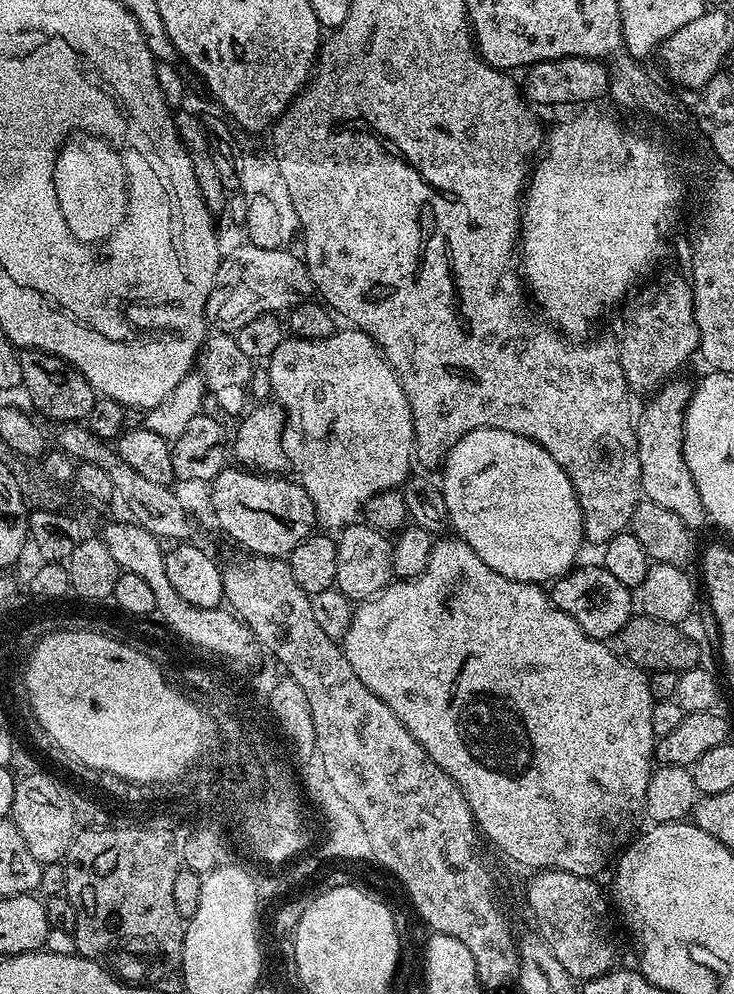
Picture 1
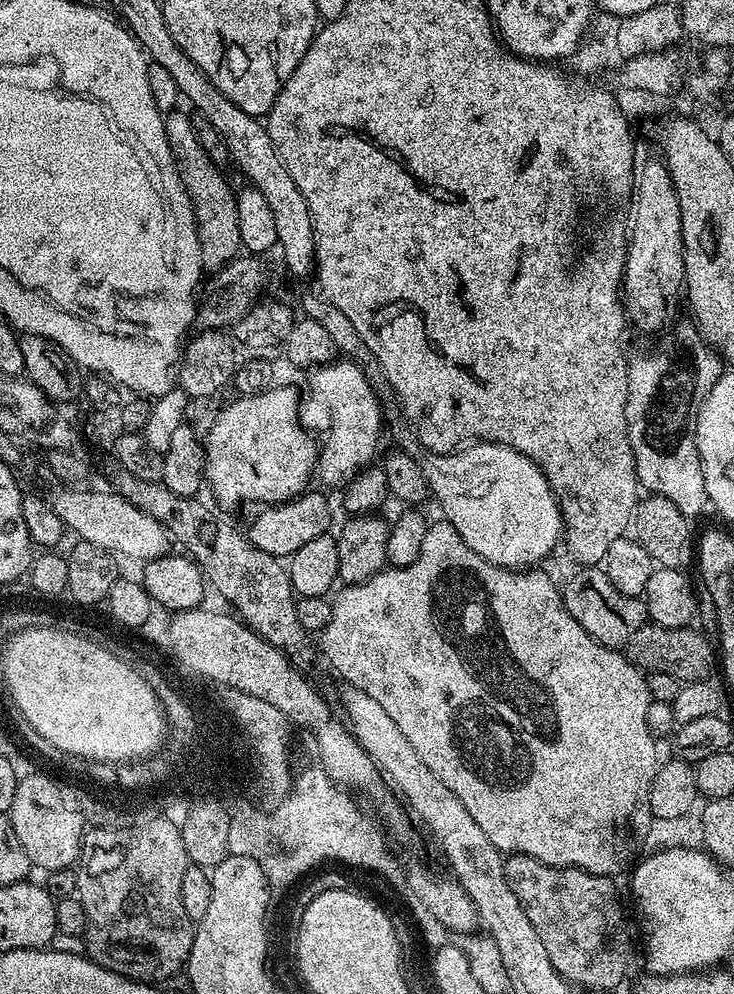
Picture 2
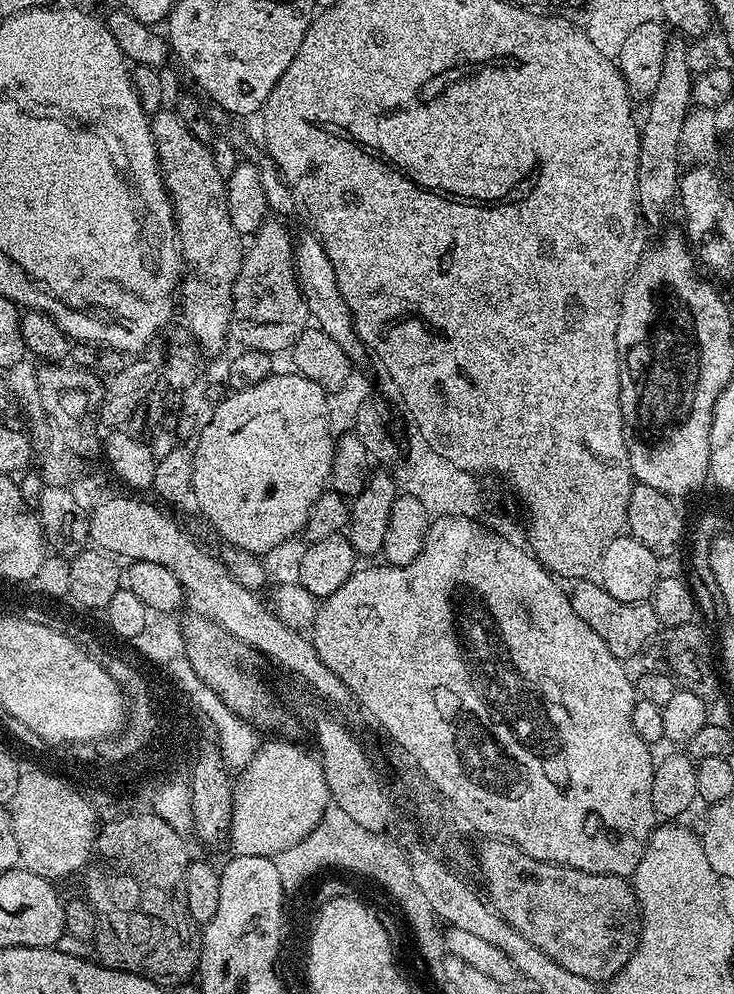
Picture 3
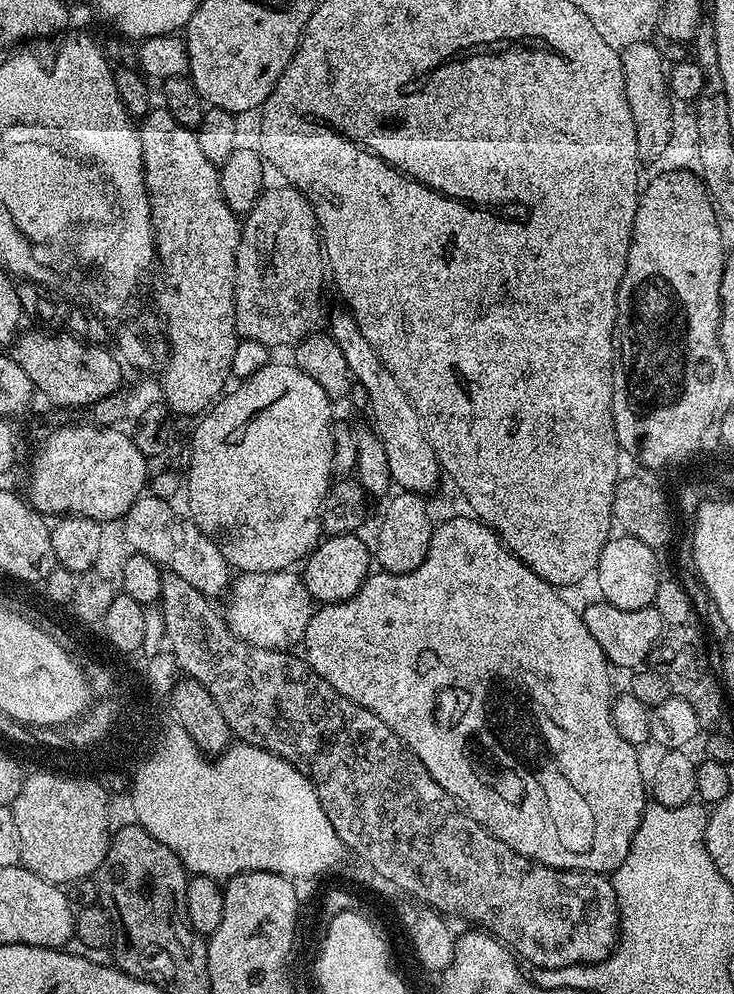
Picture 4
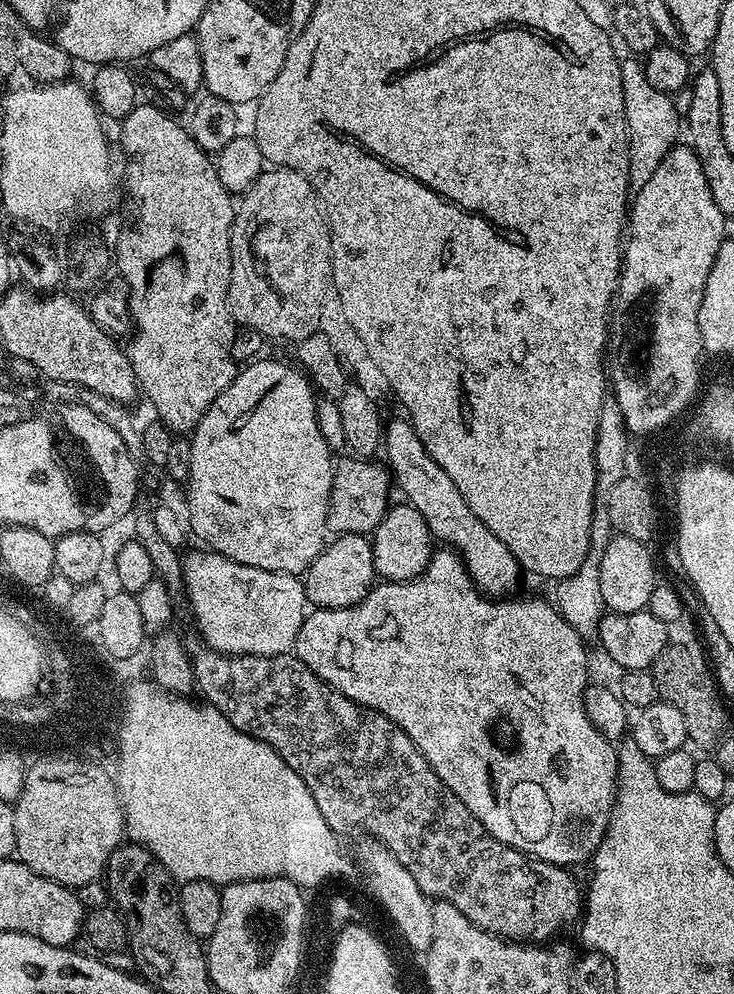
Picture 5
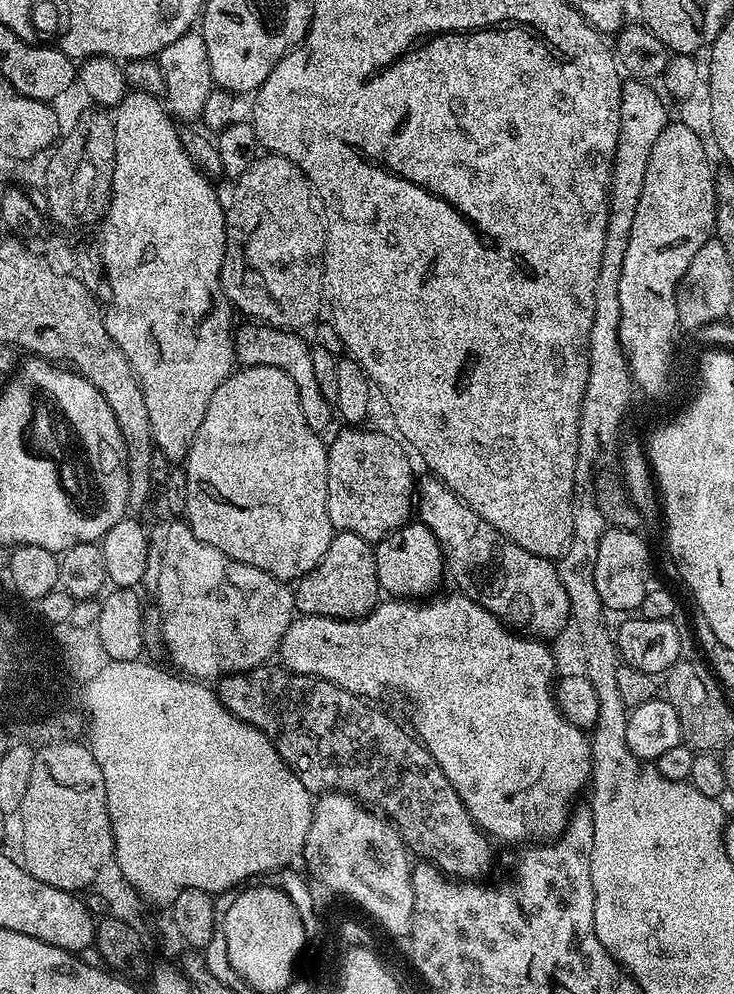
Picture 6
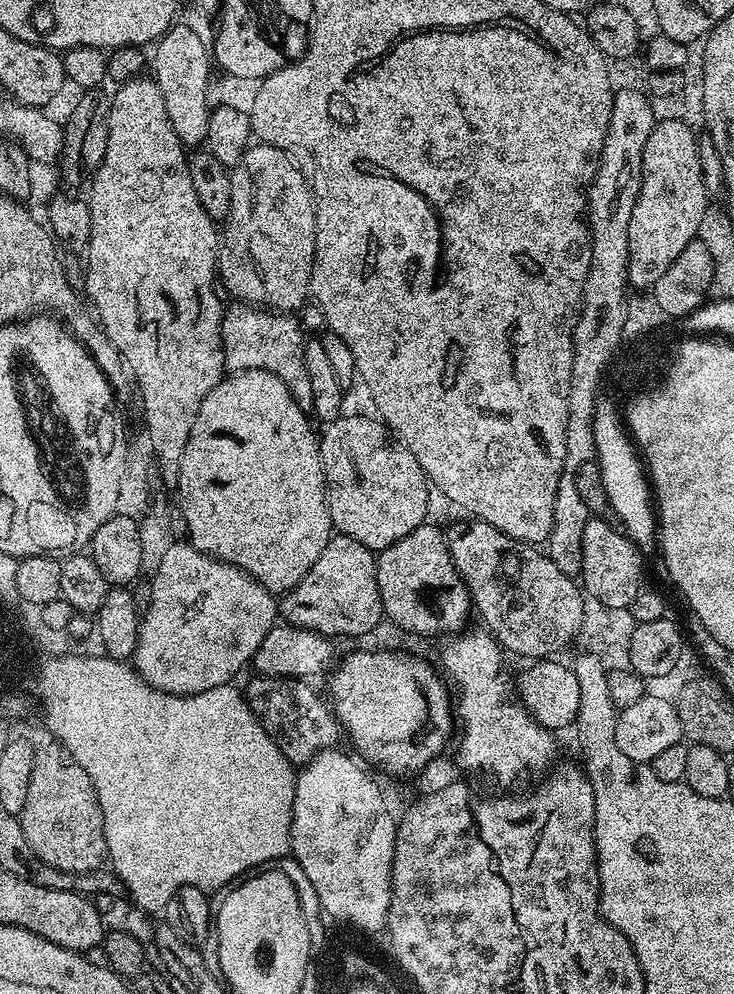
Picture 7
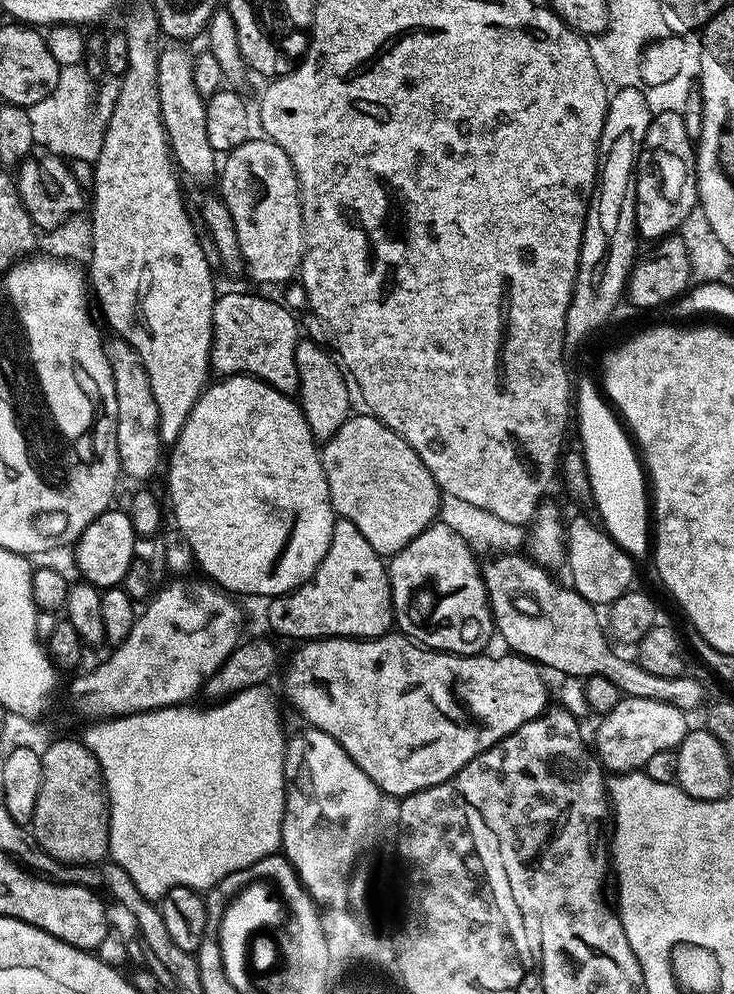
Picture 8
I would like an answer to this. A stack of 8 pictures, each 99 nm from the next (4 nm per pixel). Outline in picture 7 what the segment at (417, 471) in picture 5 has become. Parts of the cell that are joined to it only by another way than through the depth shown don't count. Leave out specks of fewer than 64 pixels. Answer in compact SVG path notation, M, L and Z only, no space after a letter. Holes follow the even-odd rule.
M464 518L461 524L447 529L446 539L450 558L472 596L475 615L484 619L483 627L491 632L505 653L513 652L527 658L552 658L581 635L584 602L581 585L573 577L562 574L539 547L510 538L485 520L475 518Z

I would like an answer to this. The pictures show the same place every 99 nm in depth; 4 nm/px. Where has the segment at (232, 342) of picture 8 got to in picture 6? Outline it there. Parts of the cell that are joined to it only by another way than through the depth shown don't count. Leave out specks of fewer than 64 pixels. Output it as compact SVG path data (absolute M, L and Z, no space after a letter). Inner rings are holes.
M244 322L235 329L234 343L236 346L236 359L241 365L253 368L254 366L274 366L282 370L282 374L290 374L294 386L300 391L302 414L306 418L306 426L310 430L324 434L334 419L333 401L322 394L318 386L318 378L314 375L314 358L312 348L303 340L303 335L286 328L272 328L269 324L259 322Z

